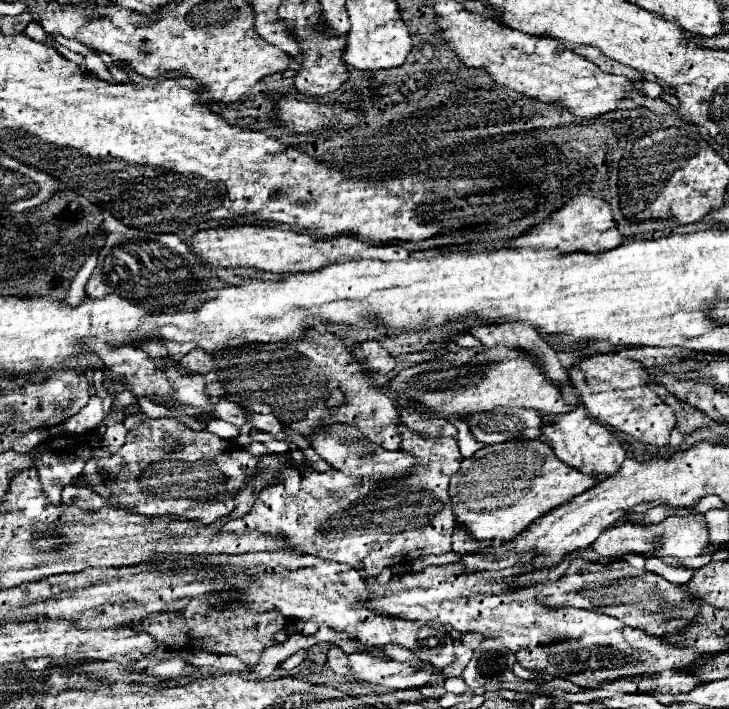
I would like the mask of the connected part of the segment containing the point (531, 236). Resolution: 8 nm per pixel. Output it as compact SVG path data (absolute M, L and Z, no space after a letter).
M575 196L571 198L561 210L557 210L551 218L551 222L545 222L531 232L507 242L507 248L557 248L563 252L573 250L585 250L589 254L603 254L607 250L613 250L621 244L621 234L615 228L615 222L611 218L611 208L605 200L593 198L593 196Z

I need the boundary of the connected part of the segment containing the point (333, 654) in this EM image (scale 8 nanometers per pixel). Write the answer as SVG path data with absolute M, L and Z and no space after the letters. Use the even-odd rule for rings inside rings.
M331 646L331 648L329 648L329 652L327 652L327 664L329 664L329 668L331 668L335 674L341 674L341 676L349 676L349 674L351 674L347 654L345 654L339 646Z

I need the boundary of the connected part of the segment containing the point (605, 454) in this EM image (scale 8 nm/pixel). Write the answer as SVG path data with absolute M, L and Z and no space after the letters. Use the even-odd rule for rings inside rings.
M577 404L573 412L559 414L555 418L557 418L557 422L543 426L543 434L549 438L551 448L555 450L559 460L563 460L571 468L575 468L583 474L591 474L595 478L603 478L603 476L609 476L619 470L621 462L627 456L623 444L603 424L589 420L585 414L585 408L581 404Z

